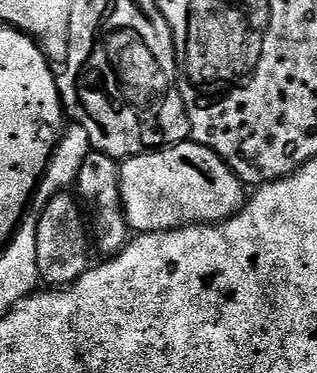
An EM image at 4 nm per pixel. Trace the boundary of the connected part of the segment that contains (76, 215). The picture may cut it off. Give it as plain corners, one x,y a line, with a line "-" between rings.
72,193
54,197
50,201
50,205
46,205
46,209
42,211
42,217
38,221
38,273
40,279
48,282
45,284
52,289
68,287
74,281
78,281
78,277
85,275
90,266
88,243
90,247
90,227
86,222
86,211
81,200

